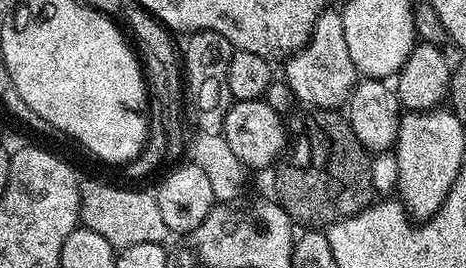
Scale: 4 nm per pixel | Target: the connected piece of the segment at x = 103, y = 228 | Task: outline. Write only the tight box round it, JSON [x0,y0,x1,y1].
[80,182,170,248]

